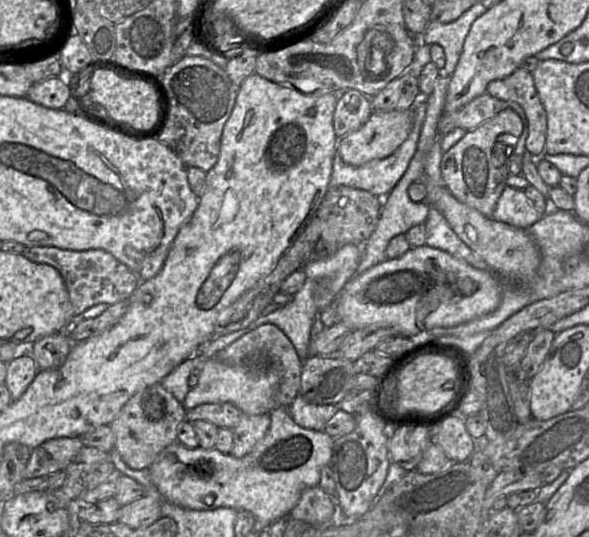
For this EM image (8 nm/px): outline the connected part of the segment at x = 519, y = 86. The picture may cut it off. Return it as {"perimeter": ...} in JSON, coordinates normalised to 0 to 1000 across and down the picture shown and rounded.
{"perimeter":[[[879,127],[868,140],[832,153],[825,171],[847,186],[876,190],[883,196],[896,223],[893,281],[905,292],[922,289],[925,285],[929,220],[903,138]]]}

